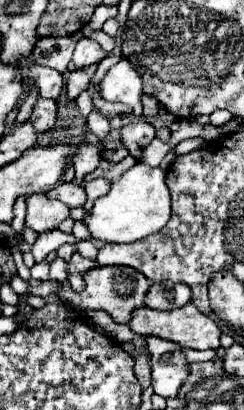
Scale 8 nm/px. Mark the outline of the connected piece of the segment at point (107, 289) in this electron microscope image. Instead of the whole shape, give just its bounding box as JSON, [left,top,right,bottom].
[60,265,150,323]

